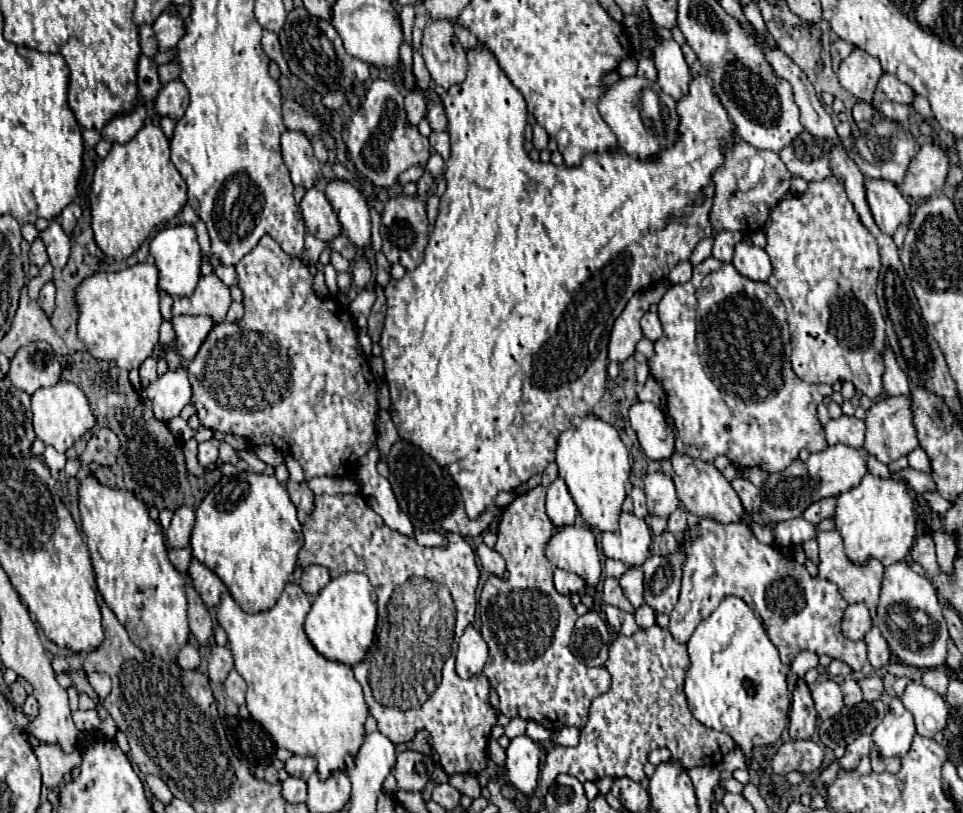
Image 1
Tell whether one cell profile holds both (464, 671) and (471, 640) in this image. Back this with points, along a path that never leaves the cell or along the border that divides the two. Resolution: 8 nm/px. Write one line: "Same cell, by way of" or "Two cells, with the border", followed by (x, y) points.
Same cell, by way of (462, 669)

